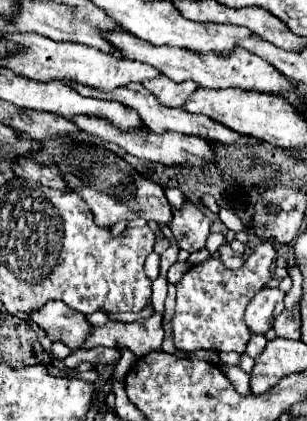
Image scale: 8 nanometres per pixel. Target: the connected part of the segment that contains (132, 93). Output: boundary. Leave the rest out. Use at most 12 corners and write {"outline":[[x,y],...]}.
{"outline":[[69,82],[79,94],[133,108],[155,134],[169,130],[225,144],[255,144],[227,126],[169,108],[141,84],[97,90]]}

